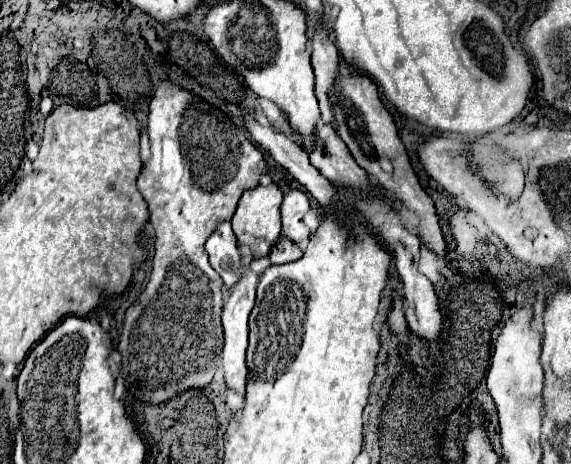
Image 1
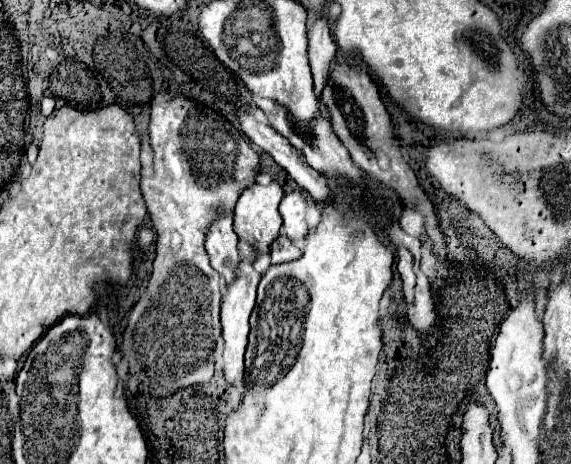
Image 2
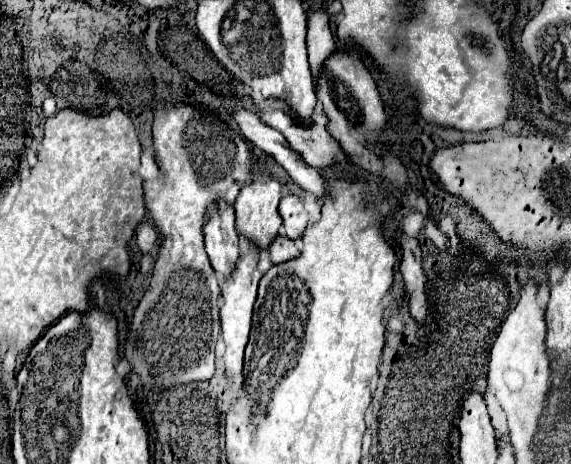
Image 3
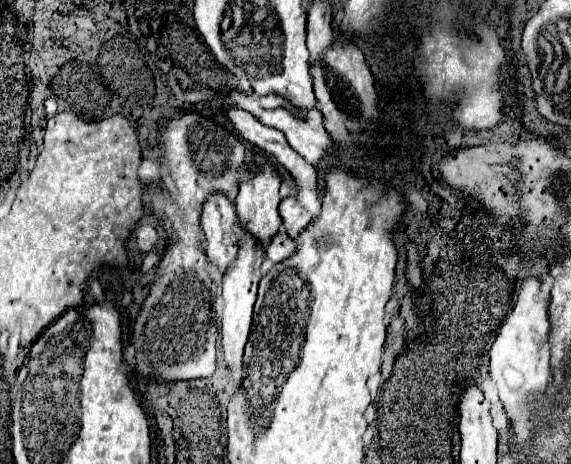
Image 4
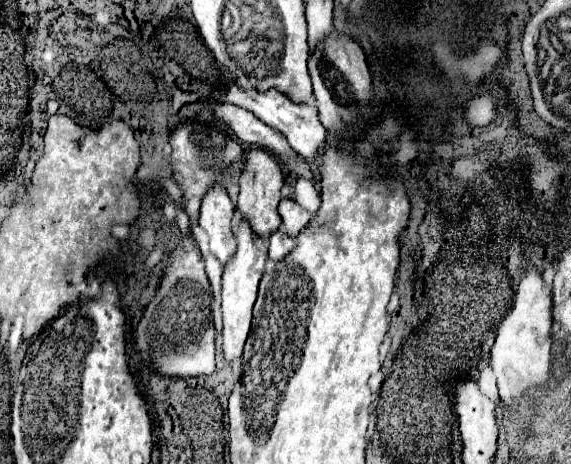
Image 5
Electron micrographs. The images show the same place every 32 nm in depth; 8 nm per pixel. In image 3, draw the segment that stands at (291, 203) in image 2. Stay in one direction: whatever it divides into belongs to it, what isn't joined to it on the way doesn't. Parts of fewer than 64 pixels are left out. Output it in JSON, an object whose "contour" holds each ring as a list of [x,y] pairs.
{"contour":[[[288,194],[280,200],[280,216],[284,220],[282,224],[282,232],[298,242],[308,226],[308,212],[304,208],[304,204],[300,204],[300,196],[298,194]]]}

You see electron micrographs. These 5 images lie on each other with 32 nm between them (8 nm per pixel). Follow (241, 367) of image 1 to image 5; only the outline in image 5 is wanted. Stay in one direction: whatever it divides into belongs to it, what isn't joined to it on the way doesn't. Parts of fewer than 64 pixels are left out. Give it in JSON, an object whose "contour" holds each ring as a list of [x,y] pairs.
{"contour":[[[236,218],[234,226],[236,226],[234,232],[236,232],[236,240],[238,240],[238,250],[236,250],[236,256],[232,258],[232,262],[226,264],[224,274],[222,274],[222,318],[224,318],[222,338],[224,338],[224,358],[230,364],[242,358],[242,348],[246,344],[246,338],[250,332],[250,322],[252,322],[252,306],[256,302],[258,282],[262,278],[266,252],[268,252],[268,242],[264,238],[258,238],[256,234],[252,234],[246,220]]]}

